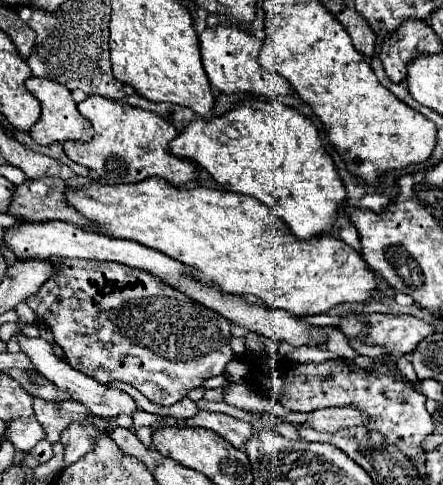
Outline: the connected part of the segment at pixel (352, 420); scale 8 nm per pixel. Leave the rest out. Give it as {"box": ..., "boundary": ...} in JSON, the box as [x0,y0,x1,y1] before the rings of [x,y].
{"box":[303,406,367,432],"boundary":[[[345,406],[345,408],[321,408],[309,412],[303,424],[313,426],[313,430],[319,432],[333,432],[333,430],[345,430],[349,426],[359,426],[365,422],[367,422],[367,414],[357,412],[351,406]]]}

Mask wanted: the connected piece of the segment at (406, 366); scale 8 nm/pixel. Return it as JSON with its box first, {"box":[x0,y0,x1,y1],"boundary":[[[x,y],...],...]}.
{"box":[397,357,418,384],"boundary":[[[405,357],[400,358],[397,360],[397,367],[408,380],[414,384],[418,383],[416,372],[409,360],[407,360]]]}

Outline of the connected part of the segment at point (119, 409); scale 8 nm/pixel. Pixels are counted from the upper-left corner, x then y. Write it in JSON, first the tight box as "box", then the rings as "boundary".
{"box":[17,332,137,420],"boundary":[[[19,332],[19,334],[17,334],[17,342],[19,342],[21,350],[23,350],[23,352],[29,356],[29,360],[33,362],[35,370],[39,370],[47,380],[51,380],[53,384],[57,384],[61,390],[71,392],[73,400],[83,402],[95,416],[111,420],[111,418],[117,418],[119,414],[133,416],[133,414],[137,412],[137,404],[135,404],[135,400],[133,400],[127,392],[117,390],[117,388],[111,390],[109,386],[101,386],[99,382],[93,382],[91,376],[85,376],[85,374],[81,374],[79,370],[71,368],[65,360],[61,360],[61,358],[55,356],[53,346],[51,346],[47,340],[43,340],[43,338],[27,338],[27,336],[23,336],[23,334]]]}

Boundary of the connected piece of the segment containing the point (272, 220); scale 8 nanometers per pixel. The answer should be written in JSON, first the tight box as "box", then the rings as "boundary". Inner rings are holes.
{"box":[67,178,375,316],"boundary":[[[145,178],[137,184],[101,184],[93,180],[83,188],[67,188],[67,202],[81,212],[83,218],[99,226],[99,232],[109,238],[133,240],[153,250],[177,258],[177,262],[191,268],[191,276],[215,286],[223,294],[245,296],[253,294],[271,308],[289,310],[297,316],[321,314],[343,302],[365,302],[373,296],[375,274],[365,260],[351,250],[343,240],[333,236],[315,236],[311,240],[297,240],[287,224],[277,218],[263,202],[223,190],[193,188],[181,190],[167,184],[163,178]]]}

